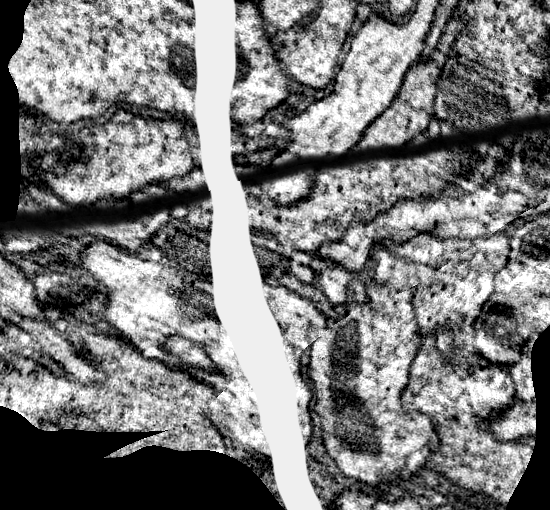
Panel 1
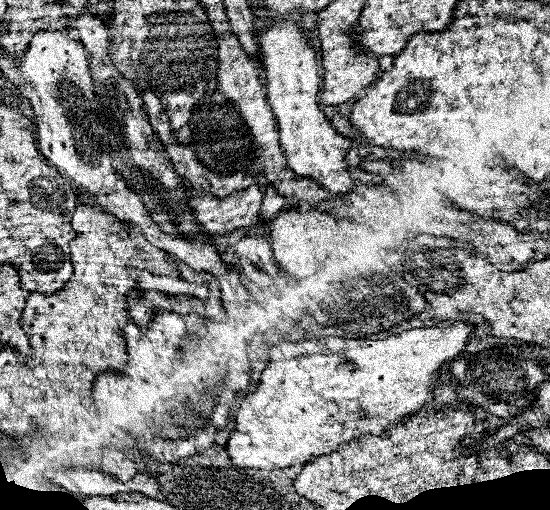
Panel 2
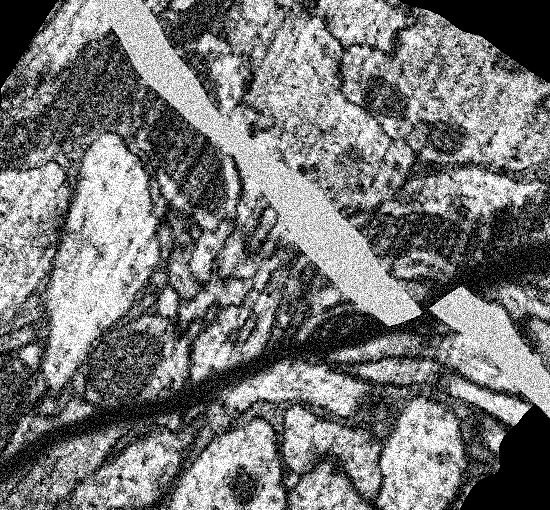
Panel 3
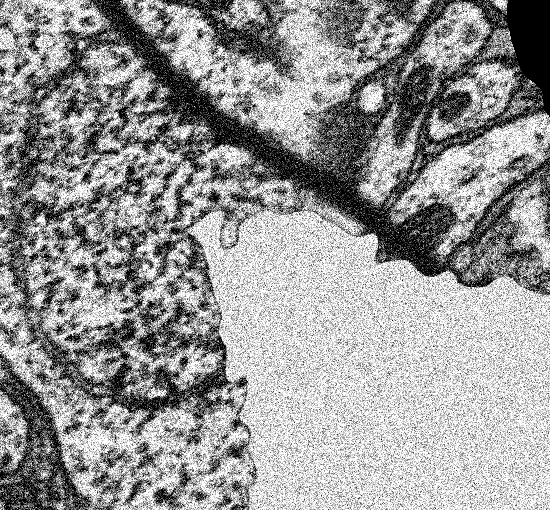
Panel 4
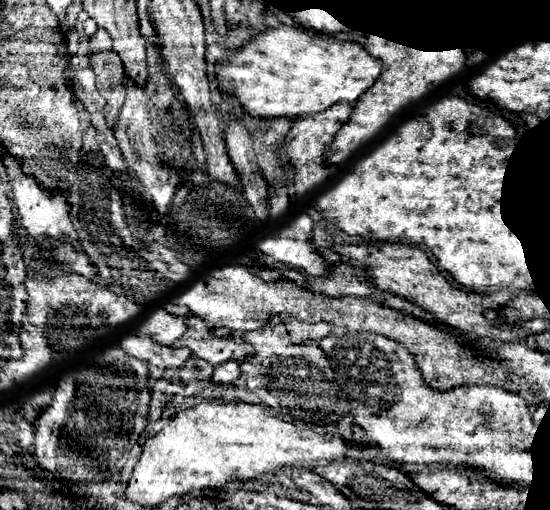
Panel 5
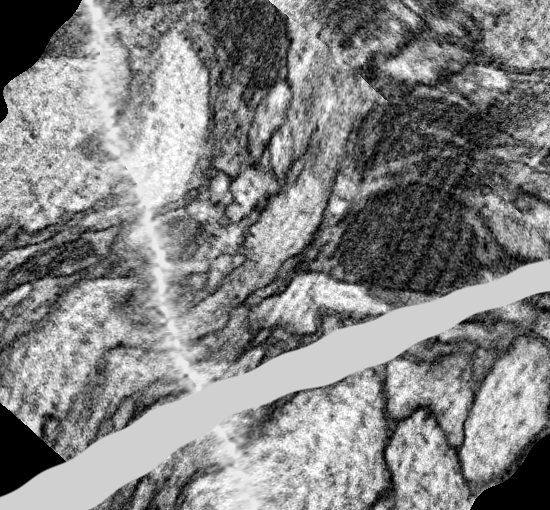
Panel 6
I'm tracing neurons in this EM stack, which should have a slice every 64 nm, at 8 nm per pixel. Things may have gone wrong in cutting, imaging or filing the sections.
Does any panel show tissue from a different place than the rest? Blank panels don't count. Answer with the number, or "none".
4

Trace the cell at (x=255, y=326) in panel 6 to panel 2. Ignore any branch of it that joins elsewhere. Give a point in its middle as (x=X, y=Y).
(x=292, y=77)

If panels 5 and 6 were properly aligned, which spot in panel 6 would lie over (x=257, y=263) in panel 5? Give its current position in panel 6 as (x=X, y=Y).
(x=298, y=265)

